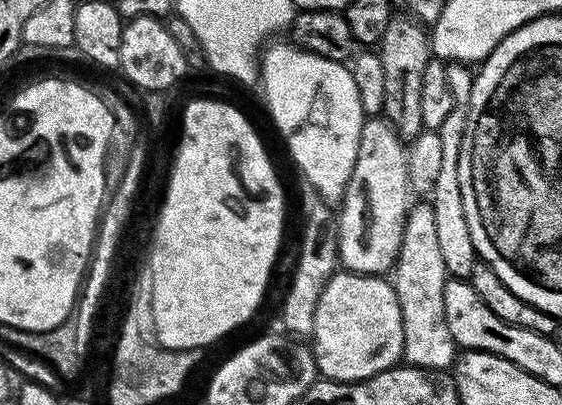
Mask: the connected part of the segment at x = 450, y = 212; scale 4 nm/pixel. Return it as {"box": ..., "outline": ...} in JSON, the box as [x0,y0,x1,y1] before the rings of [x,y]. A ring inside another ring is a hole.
{"box":[430,61,480,279],"outline":[[[451,61],[446,67],[446,75],[454,107],[452,112],[448,112],[448,116],[444,116],[444,124],[440,124],[437,131],[441,139],[441,167],[432,191],[430,207],[432,214],[436,216],[436,237],[440,244],[440,253],[444,256],[444,268],[447,275],[451,278],[469,279],[472,268],[480,259],[472,244],[472,232],[468,232],[468,216],[464,216],[464,196],[460,193],[458,165],[460,164],[460,148],[470,119],[470,101],[475,71],[469,65]]]}

